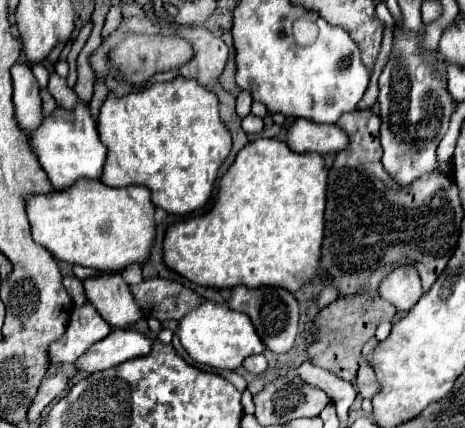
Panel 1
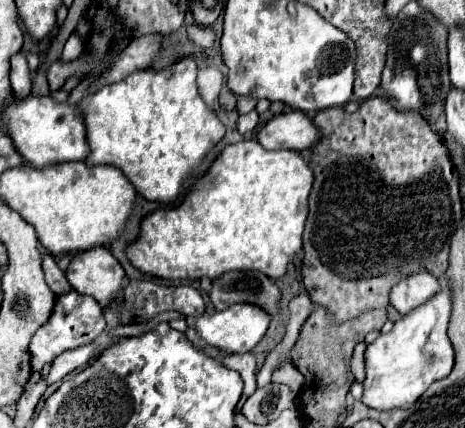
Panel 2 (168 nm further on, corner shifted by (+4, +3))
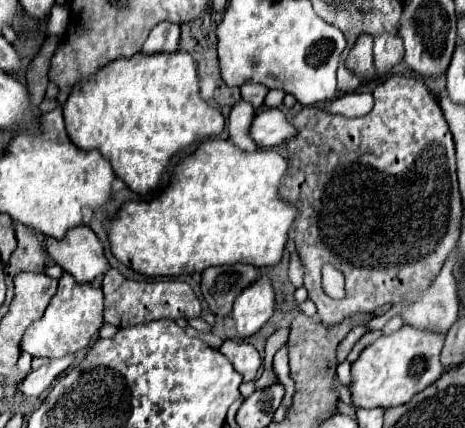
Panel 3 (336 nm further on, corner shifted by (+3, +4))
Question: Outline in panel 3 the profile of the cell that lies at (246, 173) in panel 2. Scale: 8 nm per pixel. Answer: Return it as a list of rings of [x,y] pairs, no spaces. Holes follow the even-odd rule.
[[[206,139],[174,167],[170,183],[156,197],[150,201],[126,201],[112,219],[104,221],[112,255],[148,277],[178,277],[232,263],[250,263],[254,267],[276,265],[296,217],[296,209],[280,199],[280,179],[286,171],[288,161],[274,149],[244,153],[224,139]]]

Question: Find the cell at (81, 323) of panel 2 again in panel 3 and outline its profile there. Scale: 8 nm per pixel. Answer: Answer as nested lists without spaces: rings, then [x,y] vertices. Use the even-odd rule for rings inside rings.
[[[62,273],[62,277],[58,279],[58,291],[56,295],[50,299],[44,315],[40,319],[36,319],[26,331],[24,337],[20,341],[20,349],[30,353],[32,357],[48,357],[48,359],[60,359],[68,353],[76,353],[78,349],[88,347],[104,319],[102,319],[102,289],[92,287],[90,283],[76,283],[70,273]]]

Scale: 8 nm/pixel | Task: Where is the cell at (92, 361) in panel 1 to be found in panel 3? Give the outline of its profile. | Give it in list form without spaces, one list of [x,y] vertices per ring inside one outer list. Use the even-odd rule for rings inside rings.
[[[68,355],[62,359],[52,359],[50,363],[38,367],[38,369],[32,369],[26,375],[26,379],[18,385],[18,391],[24,397],[40,397],[50,387],[50,383],[72,363],[72,359],[74,359],[74,355]]]

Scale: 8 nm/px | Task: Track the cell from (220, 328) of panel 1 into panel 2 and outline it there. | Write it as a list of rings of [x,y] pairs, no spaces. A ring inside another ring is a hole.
[[[235,304],[229,306],[223,312],[215,312],[215,314],[203,314],[195,320],[195,330],[199,334],[199,338],[213,348],[219,348],[227,354],[239,354],[239,352],[251,352],[257,342],[265,336],[267,326],[269,326],[267,314],[263,314],[261,310],[255,310],[255,306],[247,306],[247,304]]]

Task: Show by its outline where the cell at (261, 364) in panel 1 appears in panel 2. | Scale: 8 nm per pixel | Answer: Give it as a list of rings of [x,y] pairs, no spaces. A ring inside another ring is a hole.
[[[253,352],[225,356],[223,364],[241,374],[244,382],[243,396],[251,396],[257,390],[257,386],[255,386],[255,356],[253,356]]]

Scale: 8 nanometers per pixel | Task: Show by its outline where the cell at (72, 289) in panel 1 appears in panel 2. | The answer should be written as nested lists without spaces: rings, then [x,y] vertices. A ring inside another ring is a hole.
[[[49,254],[43,256],[43,272],[45,272],[45,280],[47,280],[49,288],[51,288],[57,296],[71,292],[71,284],[67,282],[65,272],[59,270],[59,266],[55,264],[55,260],[53,260]]]

